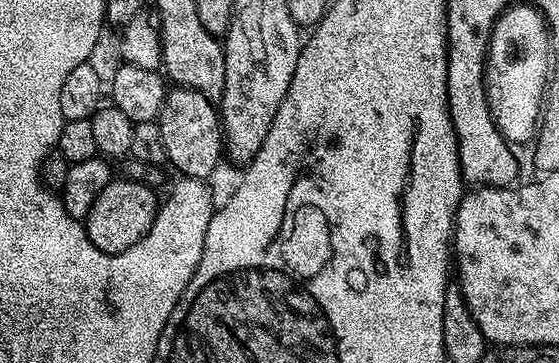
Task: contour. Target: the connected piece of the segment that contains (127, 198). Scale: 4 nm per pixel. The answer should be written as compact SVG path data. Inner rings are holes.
M111 179L108 187L96 195L96 203L92 203L92 211L88 211L85 219L86 238L102 253L123 253L128 247L136 247L140 239L154 227L154 216L158 214L159 194L139 181Z

